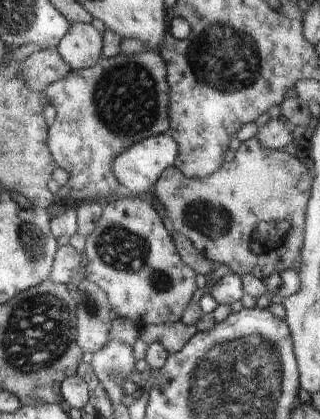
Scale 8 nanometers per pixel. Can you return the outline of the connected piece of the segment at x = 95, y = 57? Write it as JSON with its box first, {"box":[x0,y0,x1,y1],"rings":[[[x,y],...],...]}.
{"box":[57,23,103,70],"rings":[[[73,23],[57,45],[71,70],[95,66],[102,58],[103,37],[91,23]]]}

